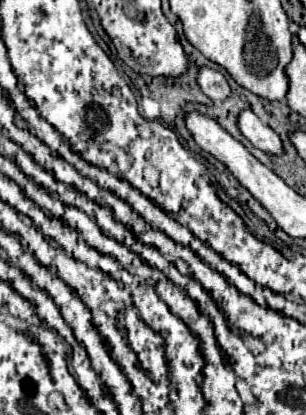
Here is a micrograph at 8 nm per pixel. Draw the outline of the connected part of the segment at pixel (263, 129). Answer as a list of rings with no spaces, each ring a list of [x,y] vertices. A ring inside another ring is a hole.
[[[243,109],[239,113],[237,127],[243,133],[243,137],[249,139],[251,145],[255,145],[257,149],[261,149],[269,155],[279,155],[279,151],[283,151],[279,135],[269,125],[259,121],[259,117],[251,109]]]

